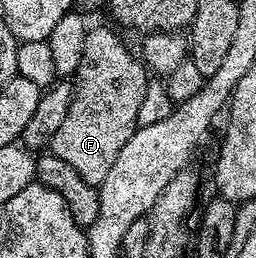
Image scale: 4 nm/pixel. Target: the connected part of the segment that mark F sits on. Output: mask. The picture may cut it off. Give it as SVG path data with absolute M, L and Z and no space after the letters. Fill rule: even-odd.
M88 27L81 62L73 77L72 100L61 126L50 139L50 155L69 162L85 182L99 185L117 162L121 146L135 132L137 110L141 110L148 83L149 72L142 59L127 49L126 42L113 29Z

